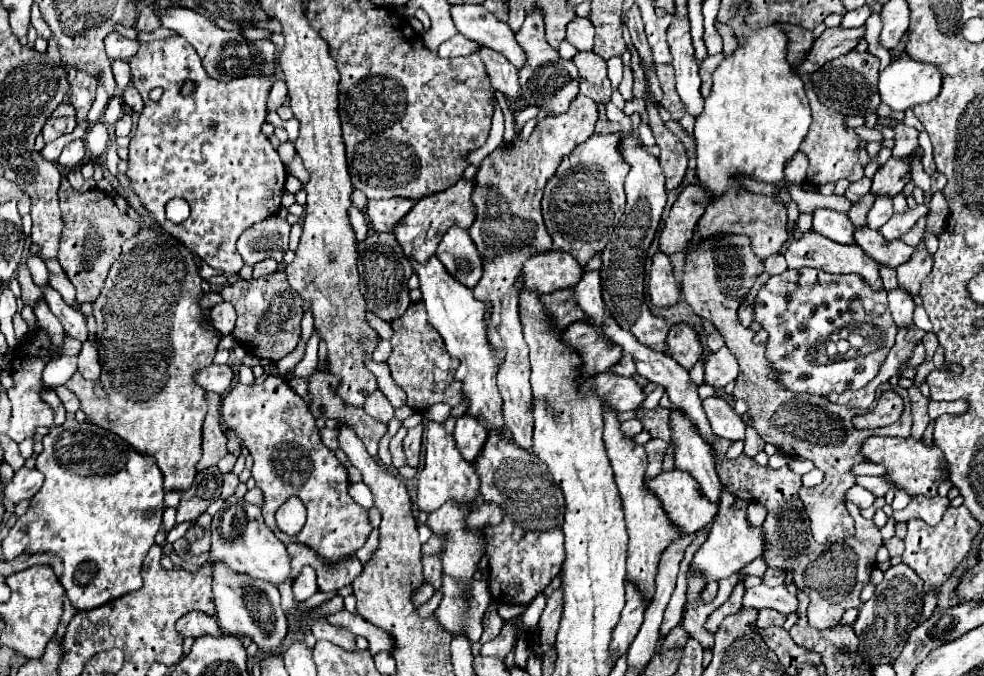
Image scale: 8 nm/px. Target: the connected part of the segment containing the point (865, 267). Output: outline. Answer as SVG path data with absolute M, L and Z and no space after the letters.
M810 232L810 234L804 234L800 240L792 240L792 244L790 244L790 248L784 256L786 256L788 268L810 266L810 268L818 268L818 270L824 270L824 272L830 272L830 274L858 274L866 280L866 284L870 284L870 288L874 292L880 292L884 288L880 274L878 274L878 264L870 256L866 256L860 246L838 244L838 242L824 238L818 232Z

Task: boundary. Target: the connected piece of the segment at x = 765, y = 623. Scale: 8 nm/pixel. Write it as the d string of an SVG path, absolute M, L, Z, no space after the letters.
M760 610L756 626L758 628L768 628L768 626L782 626L786 622L786 616L782 616L776 610Z

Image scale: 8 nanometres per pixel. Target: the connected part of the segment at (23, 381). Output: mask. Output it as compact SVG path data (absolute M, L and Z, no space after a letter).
M36 328L34 332L30 332L26 336L26 340L20 343L12 355L12 378L14 378L14 386L8 390L8 398L12 402L12 420L10 420L10 428L8 428L8 436L14 442L22 442L24 438L32 438L36 434L36 428L40 426L52 426L54 422L54 410L42 400L40 390L44 388L42 382L42 370L44 366L56 358L56 356L78 356L80 352L80 342L70 338L68 334L64 334L64 344L60 350L52 348L52 342L46 334L44 328Z

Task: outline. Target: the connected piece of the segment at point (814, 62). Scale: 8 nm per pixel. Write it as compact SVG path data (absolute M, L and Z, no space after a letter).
M826 28L826 32L816 38L814 48L810 52L810 56L806 56L806 60L800 66L794 66L798 74L812 74L818 68L822 68L826 62L844 56L848 52L852 52L858 42L864 38L866 28Z

